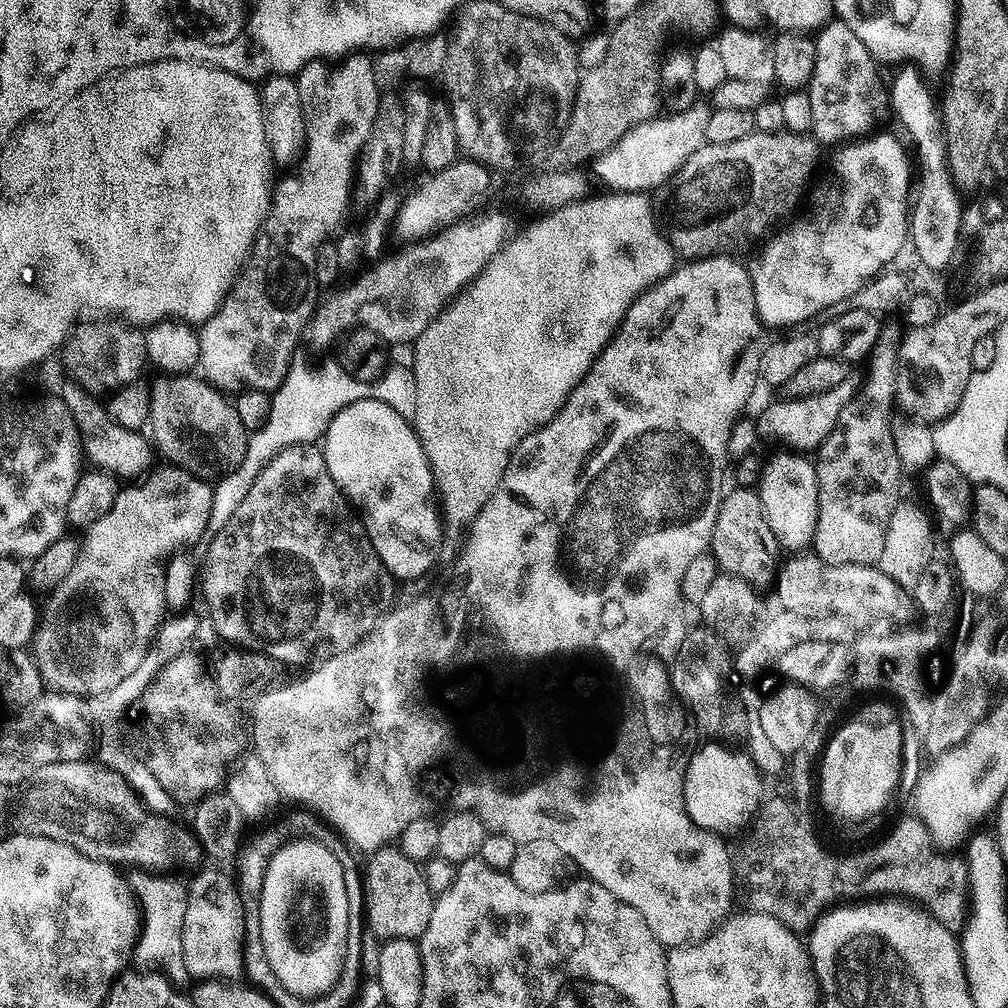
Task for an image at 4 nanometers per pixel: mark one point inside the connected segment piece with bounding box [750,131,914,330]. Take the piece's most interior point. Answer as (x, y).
(820, 260)

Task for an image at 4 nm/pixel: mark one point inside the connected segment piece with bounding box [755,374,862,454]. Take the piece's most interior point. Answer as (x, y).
(802, 423)

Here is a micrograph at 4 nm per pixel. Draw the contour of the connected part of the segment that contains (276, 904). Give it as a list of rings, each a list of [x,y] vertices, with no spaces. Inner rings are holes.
[[[292,838],[281,843],[270,858],[262,882],[260,898],[262,945],[270,970],[278,974],[285,992],[295,996],[322,996],[330,991],[344,967],[348,941],[348,906],[344,861],[334,858],[330,850],[317,840]]]

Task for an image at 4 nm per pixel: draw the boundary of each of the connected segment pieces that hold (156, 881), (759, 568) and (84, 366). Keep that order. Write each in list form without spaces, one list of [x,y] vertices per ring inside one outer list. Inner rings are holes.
[[[136,870],[133,871],[136,872],[133,874],[132,877],[127,877],[127,884],[128,887],[131,889],[132,895],[135,897],[135,902],[138,905],[139,911],[142,913],[142,923],[140,925],[140,933],[136,938],[136,944],[134,947],[134,960],[136,963],[136,960],[138,963],[137,965],[140,966],[155,966],[163,975],[168,977],[168,981],[170,981],[172,984],[175,984],[177,986],[184,986],[189,983],[190,977],[188,975],[188,971],[186,970],[186,962],[182,958],[182,922],[186,918],[186,902],[188,900],[188,890],[185,884],[185,881],[175,880],[172,876],[160,876],[164,874],[157,874],[155,871],[152,870]]]
[[[738,487],[725,491],[724,499],[718,506],[718,518],[714,518],[714,534],[710,549],[710,555],[715,560],[717,569],[721,573],[742,578],[753,586],[771,585],[778,570],[776,555],[781,555],[781,552],[780,543],[776,541],[774,533],[770,530],[770,522],[766,522],[766,514],[762,510],[759,491]]]
[[[100,318],[77,323],[62,345],[67,375],[93,394],[111,394],[122,386],[133,384],[145,374],[148,364],[146,338],[139,327],[119,318]]]

